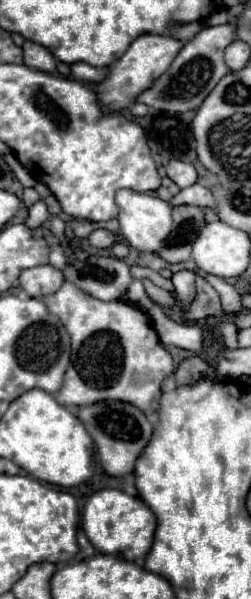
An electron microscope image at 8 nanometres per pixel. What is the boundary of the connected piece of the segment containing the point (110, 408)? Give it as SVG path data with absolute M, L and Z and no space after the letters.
M97 401L93 405L77 407L77 417L79 421L83 421L85 429L89 431L97 445L101 467L115 477L131 473L135 459L145 449L153 433L153 425L147 421L143 411L125 401Z

